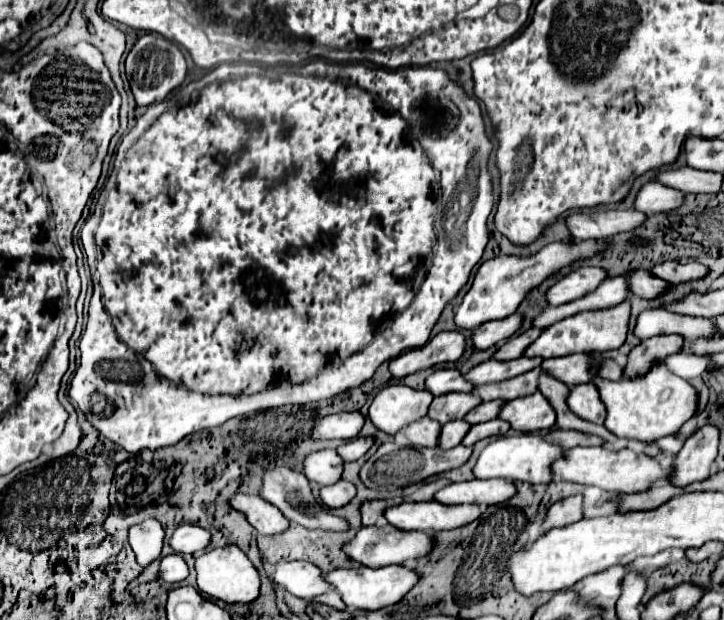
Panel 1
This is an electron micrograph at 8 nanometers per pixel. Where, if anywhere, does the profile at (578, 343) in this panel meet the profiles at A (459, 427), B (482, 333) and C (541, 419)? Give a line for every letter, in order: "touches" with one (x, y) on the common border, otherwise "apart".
A: apart
B: apart
C: apart

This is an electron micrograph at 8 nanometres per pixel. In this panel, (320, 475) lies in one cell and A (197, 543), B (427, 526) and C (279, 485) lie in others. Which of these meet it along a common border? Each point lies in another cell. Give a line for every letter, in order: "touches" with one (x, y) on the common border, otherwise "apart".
A: apart
B: apart
C: touches (305, 476)

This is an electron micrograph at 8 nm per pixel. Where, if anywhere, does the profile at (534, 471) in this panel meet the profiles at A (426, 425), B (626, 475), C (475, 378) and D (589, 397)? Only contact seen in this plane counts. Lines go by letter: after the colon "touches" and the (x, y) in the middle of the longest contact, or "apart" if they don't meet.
A: apart
B: touches (552, 464)
C: apart
D: apart

